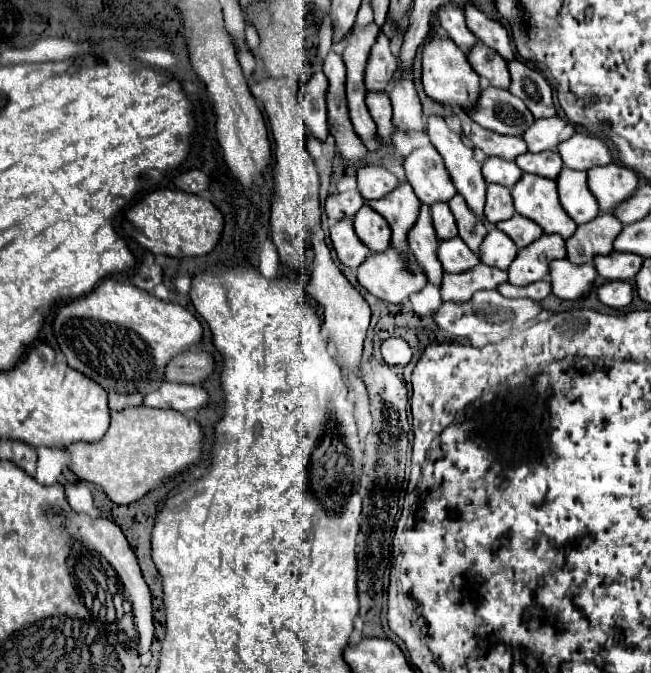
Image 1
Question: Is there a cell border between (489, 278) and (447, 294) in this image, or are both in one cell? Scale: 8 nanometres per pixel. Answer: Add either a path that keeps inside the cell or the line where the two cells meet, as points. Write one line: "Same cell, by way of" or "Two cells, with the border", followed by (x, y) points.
Same cell, by way of (468, 288)

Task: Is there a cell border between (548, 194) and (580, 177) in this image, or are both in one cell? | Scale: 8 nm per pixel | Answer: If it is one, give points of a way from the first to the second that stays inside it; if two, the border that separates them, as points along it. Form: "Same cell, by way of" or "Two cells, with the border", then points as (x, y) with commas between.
Two cells, with the border (556, 180), (560, 203), (564, 211), (579, 226)

